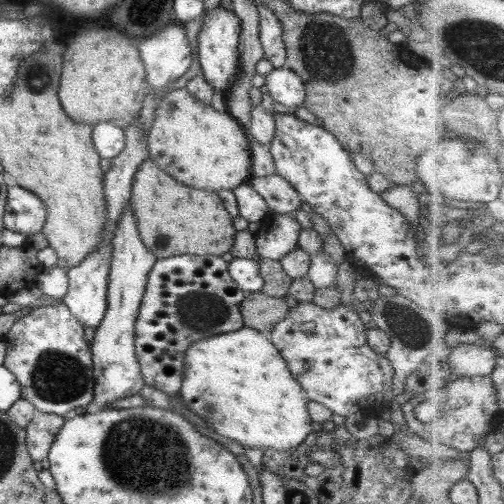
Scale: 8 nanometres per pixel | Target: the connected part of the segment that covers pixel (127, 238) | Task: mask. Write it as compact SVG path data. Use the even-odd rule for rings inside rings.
M129 204L121 209L121 215L113 229L111 262L108 272L105 312L99 326L94 329L90 342L92 373L94 378L92 402L109 409L116 400L137 395L144 385L134 352L133 331L139 303L145 288L147 273L156 258L139 239L135 217Z

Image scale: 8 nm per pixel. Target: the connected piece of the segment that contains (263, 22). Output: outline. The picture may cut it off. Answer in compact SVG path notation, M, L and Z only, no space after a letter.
M257 3L256 8L259 16L258 37L264 58L273 65L273 69L282 68L284 67L286 53L281 38L281 25L267 5Z

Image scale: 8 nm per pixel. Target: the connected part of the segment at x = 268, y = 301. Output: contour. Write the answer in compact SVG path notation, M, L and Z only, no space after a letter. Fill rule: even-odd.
M260 291L246 293L240 304L244 326L264 334L269 332L277 321L285 317L287 311L289 307L283 297L267 296Z

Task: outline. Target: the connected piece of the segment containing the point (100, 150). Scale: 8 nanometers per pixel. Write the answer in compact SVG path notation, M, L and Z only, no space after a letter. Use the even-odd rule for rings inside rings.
M99 120L91 127L91 142L100 158L112 160L125 146L125 135L123 129L112 122Z

